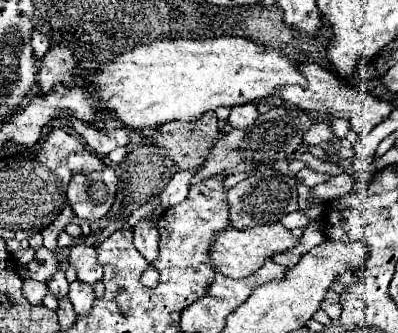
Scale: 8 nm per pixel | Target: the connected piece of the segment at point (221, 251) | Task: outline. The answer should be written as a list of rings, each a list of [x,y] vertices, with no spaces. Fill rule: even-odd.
[[[280,222],[256,226],[254,230],[236,230],[230,226],[230,230],[224,230],[216,236],[212,246],[212,262],[220,274],[228,278],[244,278],[244,276],[252,276],[274,254],[294,248],[298,242],[300,240],[292,234],[292,230],[286,230]]]

